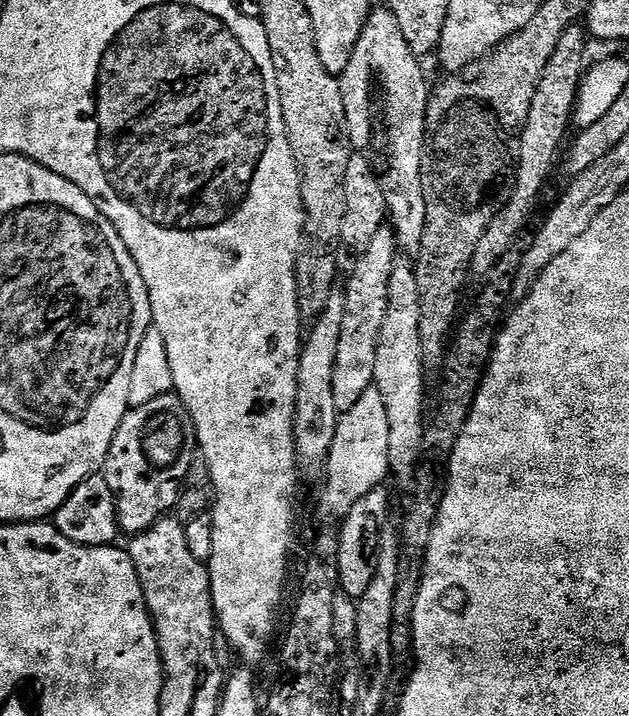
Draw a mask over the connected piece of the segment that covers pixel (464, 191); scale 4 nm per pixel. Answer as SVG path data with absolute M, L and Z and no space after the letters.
M546 2L538 10L538 14L534 14L534 18L526 22L522 31L461 72L444 78L448 80L442 81L437 88L435 85L431 89L420 175L426 198L426 230L422 230L420 251L414 256L414 271L418 282L418 342L422 342L422 362L425 369L443 369L444 353L448 350L462 310L460 295L472 272L474 250L478 247L486 226L490 226L490 221L494 219L494 214L498 214L498 210L502 210L502 206L510 202L516 181L516 159L522 130L526 126L526 118L530 118L530 102L534 102L534 90L538 90L538 82L550 62L550 54L554 54L566 22L573 19L571 16L570 9L551 8L551 3Z

